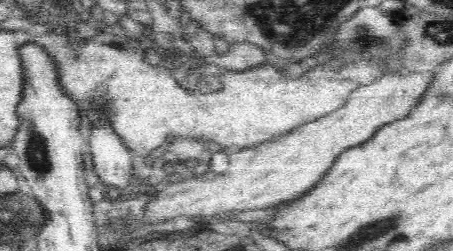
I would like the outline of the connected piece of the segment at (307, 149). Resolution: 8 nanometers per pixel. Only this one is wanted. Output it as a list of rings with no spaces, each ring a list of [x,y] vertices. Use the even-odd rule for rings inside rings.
[[[434,71],[410,72],[406,77],[390,75],[374,85],[358,87],[342,109],[314,123],[302,125],[290,135],[276,137],[254,149],[232,153],[226,173],[220,175],[208,171],[199,176],[187,173],[182,181],[161,186],[154,198],[148,201],[142,219],[148,225],[182,215],[197,222],[209,222],[216,220],[219,213],[264,209],[297,200],[323,178],[342,151],[367,142],[378,127],[406,118],[412,107],[418,105],[433,75]]]

